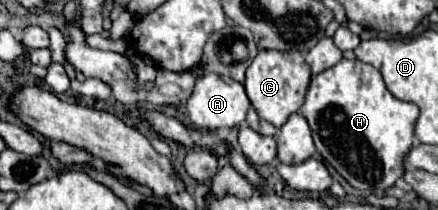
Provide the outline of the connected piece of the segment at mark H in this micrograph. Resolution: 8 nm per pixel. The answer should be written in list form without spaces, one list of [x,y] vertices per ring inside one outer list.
[[[340,60],[330,70],[312,76],[300,112],[312,128],[316,150],[352,188],[384,192],[402,178],[404,160],[414,142],[418,106],[394,98],[374,66]]]

